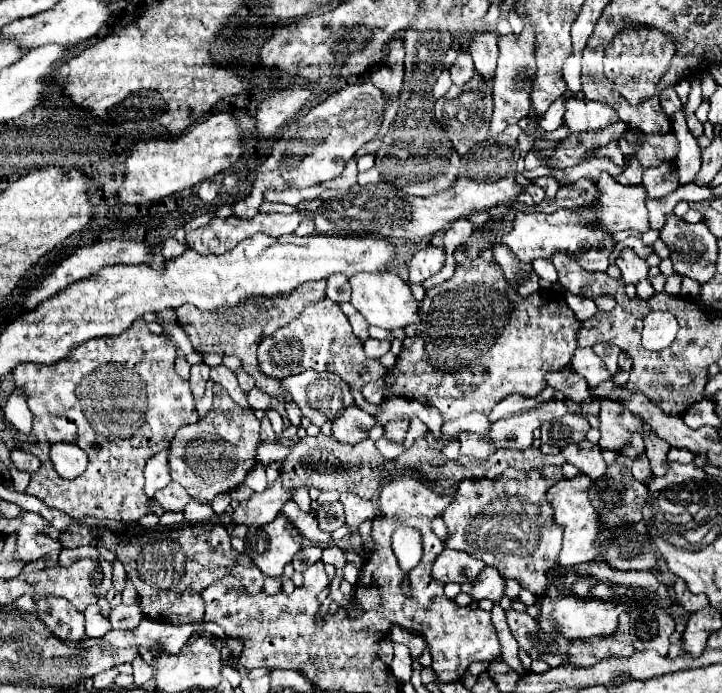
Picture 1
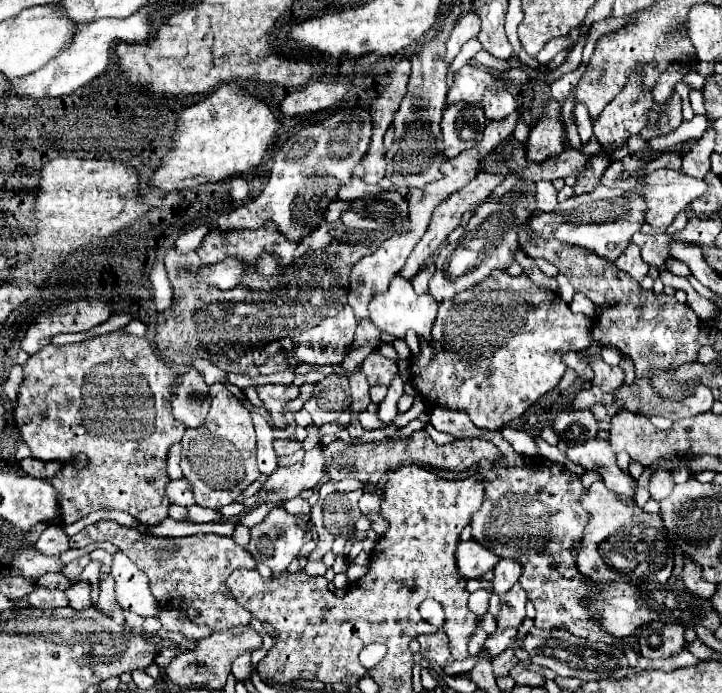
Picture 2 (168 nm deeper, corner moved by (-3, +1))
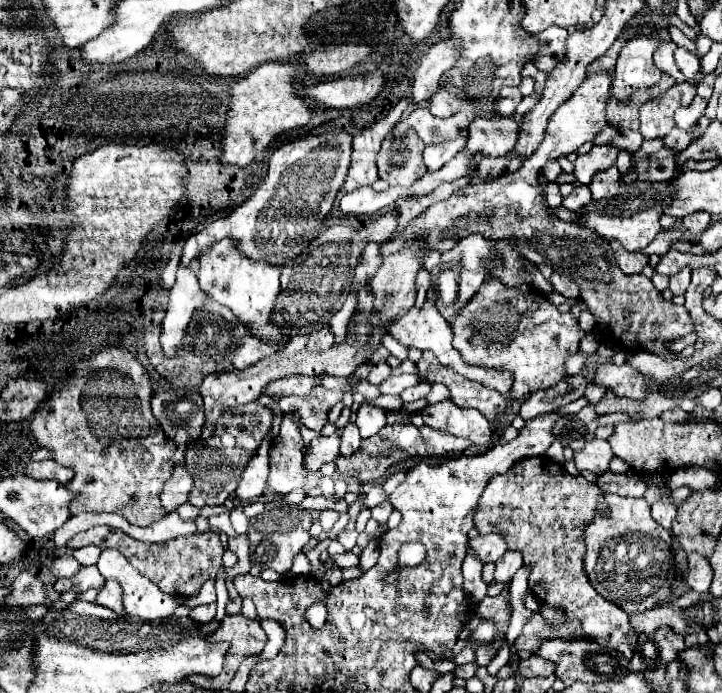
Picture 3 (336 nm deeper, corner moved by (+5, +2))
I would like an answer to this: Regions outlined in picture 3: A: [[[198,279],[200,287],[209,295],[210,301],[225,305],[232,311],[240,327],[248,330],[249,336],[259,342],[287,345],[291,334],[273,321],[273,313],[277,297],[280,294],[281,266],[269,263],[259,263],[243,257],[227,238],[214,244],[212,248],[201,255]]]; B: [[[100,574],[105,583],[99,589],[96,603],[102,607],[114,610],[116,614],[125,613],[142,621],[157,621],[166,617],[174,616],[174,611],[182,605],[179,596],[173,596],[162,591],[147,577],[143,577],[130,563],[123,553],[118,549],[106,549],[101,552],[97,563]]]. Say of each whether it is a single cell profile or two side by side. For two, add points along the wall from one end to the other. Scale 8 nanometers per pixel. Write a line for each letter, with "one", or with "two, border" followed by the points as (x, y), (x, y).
A: one
B: two, border (105, 580), (114, 579), (121, 587), (124, 612)

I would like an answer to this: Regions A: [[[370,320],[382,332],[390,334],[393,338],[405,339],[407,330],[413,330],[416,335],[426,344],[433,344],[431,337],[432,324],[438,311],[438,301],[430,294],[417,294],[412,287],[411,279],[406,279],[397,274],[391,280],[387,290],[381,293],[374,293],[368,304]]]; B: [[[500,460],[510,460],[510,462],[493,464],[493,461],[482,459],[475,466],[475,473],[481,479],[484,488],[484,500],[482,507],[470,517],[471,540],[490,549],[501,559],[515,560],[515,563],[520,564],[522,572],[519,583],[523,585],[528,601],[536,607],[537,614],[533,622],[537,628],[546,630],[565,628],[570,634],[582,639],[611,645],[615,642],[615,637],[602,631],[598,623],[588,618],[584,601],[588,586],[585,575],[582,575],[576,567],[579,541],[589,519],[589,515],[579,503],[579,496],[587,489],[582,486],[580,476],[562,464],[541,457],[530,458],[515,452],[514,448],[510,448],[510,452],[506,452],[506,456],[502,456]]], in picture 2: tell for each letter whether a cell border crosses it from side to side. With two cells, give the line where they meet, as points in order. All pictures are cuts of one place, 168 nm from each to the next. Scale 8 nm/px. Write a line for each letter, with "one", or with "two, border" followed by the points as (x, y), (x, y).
A: one
B: one

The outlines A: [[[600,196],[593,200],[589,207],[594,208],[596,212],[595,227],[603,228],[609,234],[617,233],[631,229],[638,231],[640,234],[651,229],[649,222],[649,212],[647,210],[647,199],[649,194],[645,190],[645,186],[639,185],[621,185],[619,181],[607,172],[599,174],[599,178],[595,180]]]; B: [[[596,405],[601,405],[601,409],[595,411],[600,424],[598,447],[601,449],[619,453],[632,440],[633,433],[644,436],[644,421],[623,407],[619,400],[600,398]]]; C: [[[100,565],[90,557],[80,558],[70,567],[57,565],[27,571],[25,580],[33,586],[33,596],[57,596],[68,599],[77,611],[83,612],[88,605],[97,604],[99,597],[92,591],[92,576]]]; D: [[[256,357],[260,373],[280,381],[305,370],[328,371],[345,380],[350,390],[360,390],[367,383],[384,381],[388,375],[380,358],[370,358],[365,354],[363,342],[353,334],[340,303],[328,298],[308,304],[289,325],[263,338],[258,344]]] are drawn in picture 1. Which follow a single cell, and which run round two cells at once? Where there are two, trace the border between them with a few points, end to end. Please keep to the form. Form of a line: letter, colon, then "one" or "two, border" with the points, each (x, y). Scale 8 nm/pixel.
A: one
B: one
C: one
D: one

